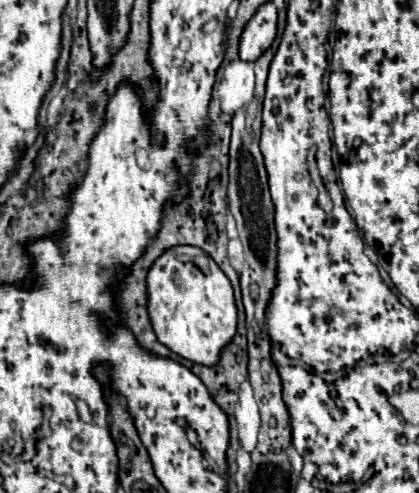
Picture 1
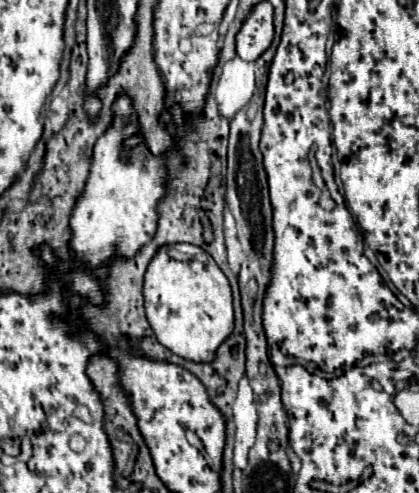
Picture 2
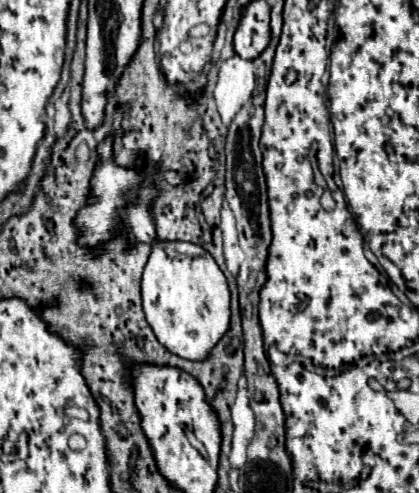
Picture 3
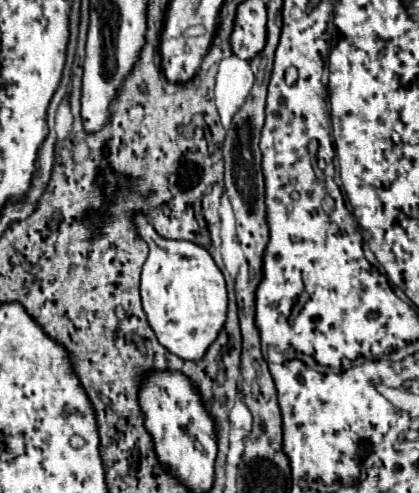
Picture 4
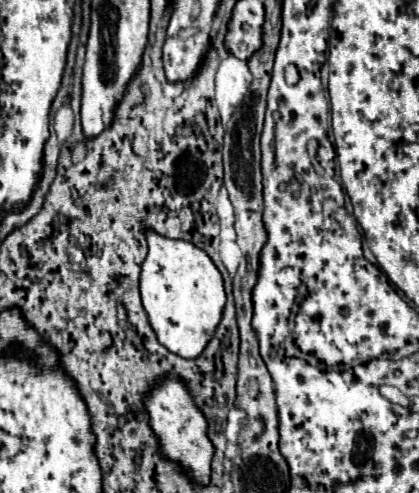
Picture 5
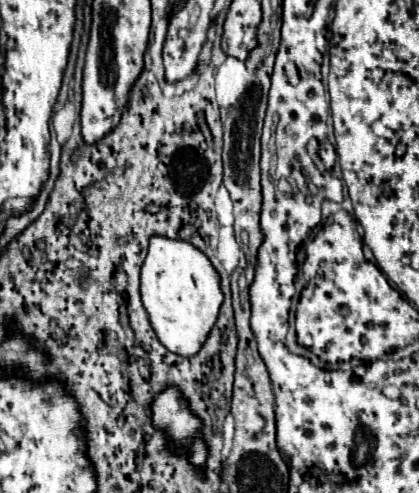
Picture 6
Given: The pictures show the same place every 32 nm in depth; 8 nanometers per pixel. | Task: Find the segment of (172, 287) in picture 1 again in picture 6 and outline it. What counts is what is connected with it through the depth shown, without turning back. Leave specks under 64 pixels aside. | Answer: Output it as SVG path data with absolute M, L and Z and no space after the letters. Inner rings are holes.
M152 236L150 246L148 246L148 256L142 264L140 292L142 292L142 304L150 316L150 324L154 328L158 340L170 352L174 352L178 356L186 356L186 358L196 356L200 352L200 348L204 346L204 342L208 340L208 336L218 320L222 302L224 302L224 294L220 288L220 274L216 272L216 268L208 260L208 256L186 240L170 240L164 236Z

